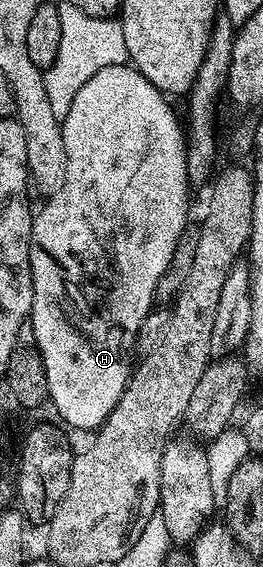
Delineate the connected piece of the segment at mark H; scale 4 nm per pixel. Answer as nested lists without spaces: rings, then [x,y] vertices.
[[[130,64],[114,65],[93,75],[77,96],[73,98],[73,107],[69,107],[69,115],[61,118],[63,142],[65,143],[65,179],[58,189],[46,198],[43,206],[38,206],[31,223],[31,278],[33,279],[33,307],[29,318],[29,333],[35,336],[34,348],[45,363],[45,379],[47,380],[47,396],[50,404],[55,404],[59,412],[58,420],[64,426],[75,429],[98,430],[107,422],[107,416],[117,407],[121,395],[133,372],[131,349],[136,348],[139,336],[139,325],[147,318],[156,304],[155,292],[161,275],[165,275],[165,267],[169,267],[169,259],[173,259],[173,247],[177,247],[177,239],[181,239],[181,231],[189,223],[187,217],[187,138],[181,117],[171,110],[168,98],[145,75],[141,75]]]

